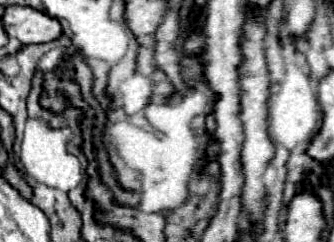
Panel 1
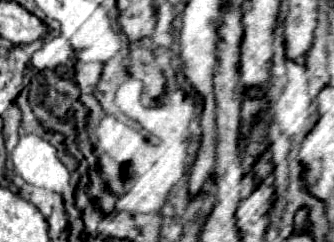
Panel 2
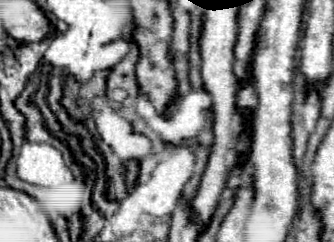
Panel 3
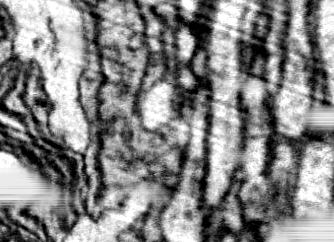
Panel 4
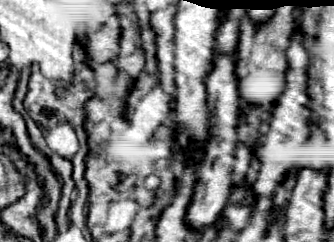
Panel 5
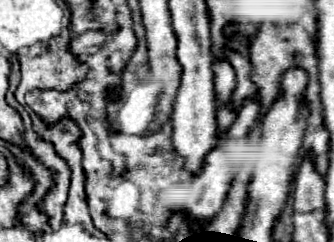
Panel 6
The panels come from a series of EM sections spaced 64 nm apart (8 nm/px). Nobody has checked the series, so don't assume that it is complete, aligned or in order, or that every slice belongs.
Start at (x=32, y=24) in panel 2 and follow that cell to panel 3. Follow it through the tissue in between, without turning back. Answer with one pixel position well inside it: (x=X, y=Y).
(x=24, y=20)

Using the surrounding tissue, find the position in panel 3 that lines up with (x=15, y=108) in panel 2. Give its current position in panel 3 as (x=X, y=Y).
(x=32, y=107)

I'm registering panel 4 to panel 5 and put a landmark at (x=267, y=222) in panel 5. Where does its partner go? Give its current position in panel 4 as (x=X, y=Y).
(x=273, y=211)

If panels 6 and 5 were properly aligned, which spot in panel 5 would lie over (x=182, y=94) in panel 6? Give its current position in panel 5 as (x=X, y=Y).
(x=182, y=114)

